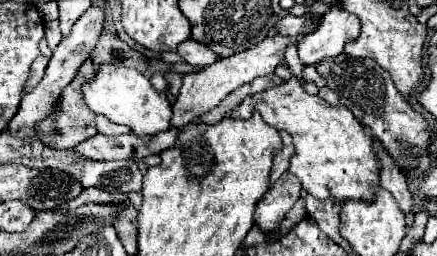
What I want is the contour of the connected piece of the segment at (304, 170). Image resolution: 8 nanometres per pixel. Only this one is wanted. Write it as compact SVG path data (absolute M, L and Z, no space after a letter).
M282 59L281 63L284 63L286 68L291 73L290 82L286 82L286 84L280 84L280 86L274 86L274 88L270 88L270 90L264 90L264 92L258 92L258 94L252 94L252 96L248 96L248 98L246 98L246 100L244 100L244 102L242 102L242 104L240 104L240 106L238 106L238 108L236 108L234 112L232 112L232 116L240 116L240 118L250 118L250 116L252 116L252 112L260 112L260 116L264 118L264 122L266 122L266 124L270 124L270 126L274 126L276 130L286 130L288 134L292 134L292 138L294 138L294 146L296 146L296 156L292 156L292 160L290 160L290 170L288 170L288 172L290 172L290 174L294 174L294 176L296 176L296 178L300 180L300 184L302 184L302 188L304 188L304 190L306 190L308 194L312 194L314 198L318 198L318 200L334 200L334 202L338 202L338 204L344 204L346 200L364 200L364 202L372 202L372 200L374 200L374 190L376 190L376 188L380 186L380 162L378 162L378 156L376 156L376 148L372 146L372 144L374 144L374 138L372 138L372 134L368 134L368 132L366 132L366 128L364 128L364 126L362 126L362 124L360 124L360 122L358 122L358 120L356 120L354 116L352 116L352 112L350 112L350 108L344 108L342 104L338 104L338 106L330 106L330 104L328 104L326 100L322 100L320 96L310 96L310 94L306 94L306 92L302 90L302 86L300 86L300 82L298 82L298 80L296 80L296 77L292 74L292 71L287 65L285 59Z

